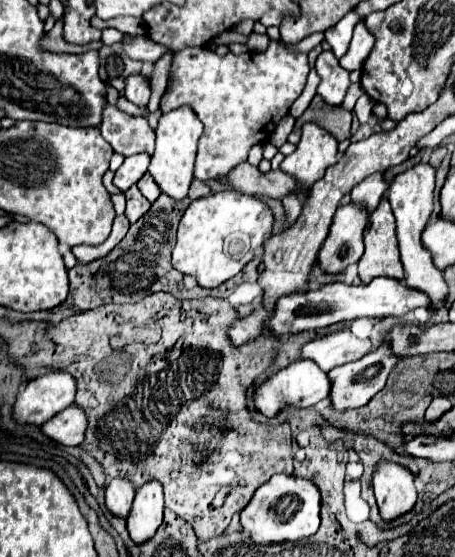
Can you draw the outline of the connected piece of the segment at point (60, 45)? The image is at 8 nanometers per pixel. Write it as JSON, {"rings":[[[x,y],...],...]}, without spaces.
{"rings":[[[63,16],[56,20],[52,30],[43,37],[39,43],[39,49],[51,51],[51,53],[85,53],[85,51],[99,50],[102,47],[102,41],[91,42],[85,45],[69,45],[63,39]]]}

